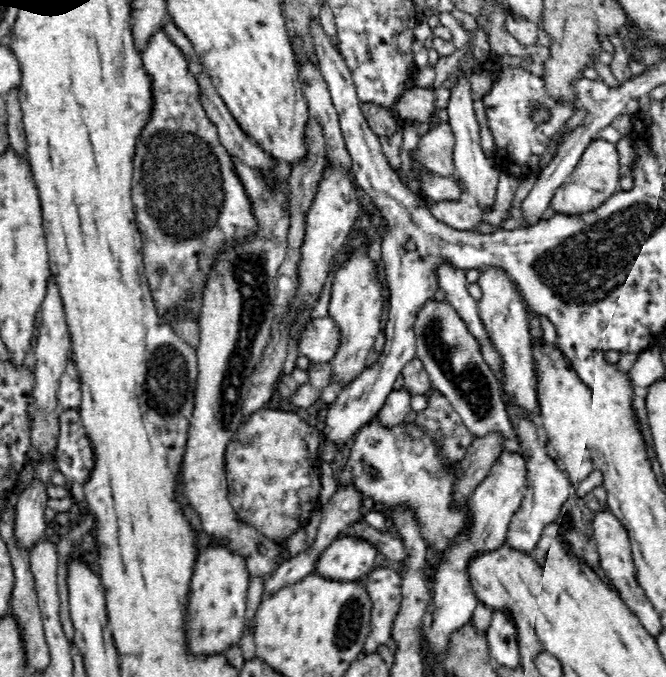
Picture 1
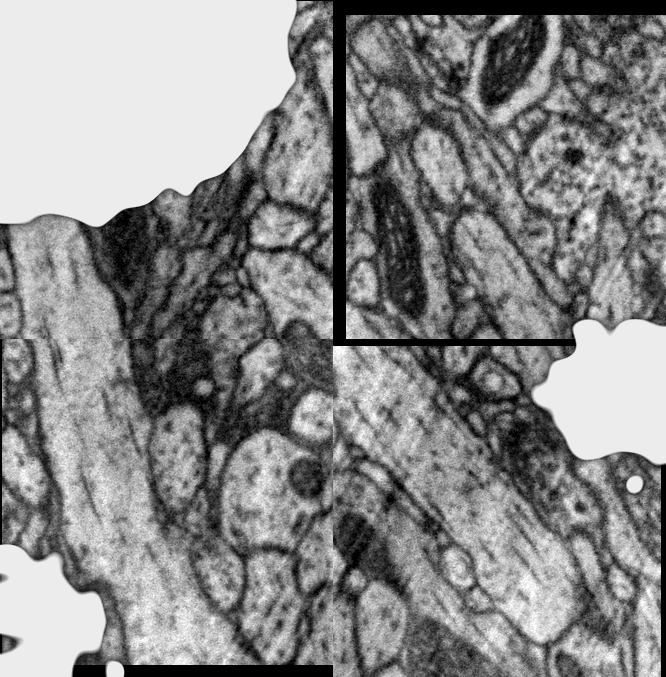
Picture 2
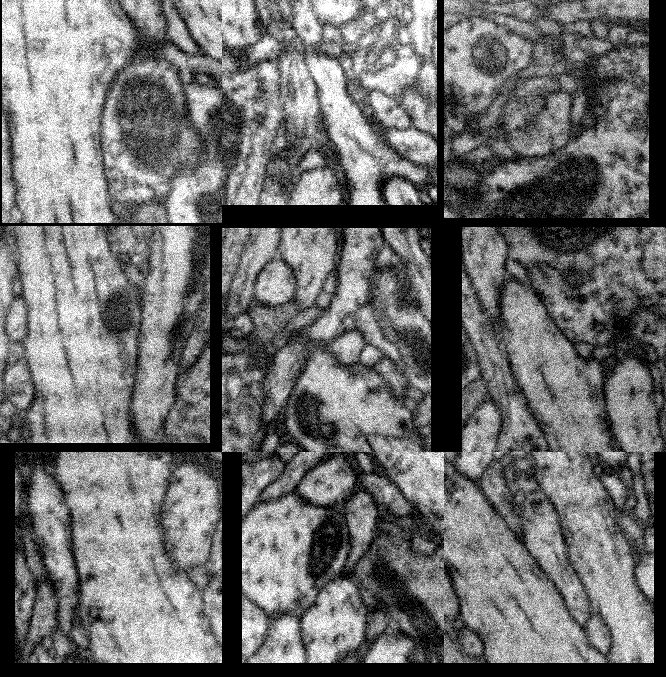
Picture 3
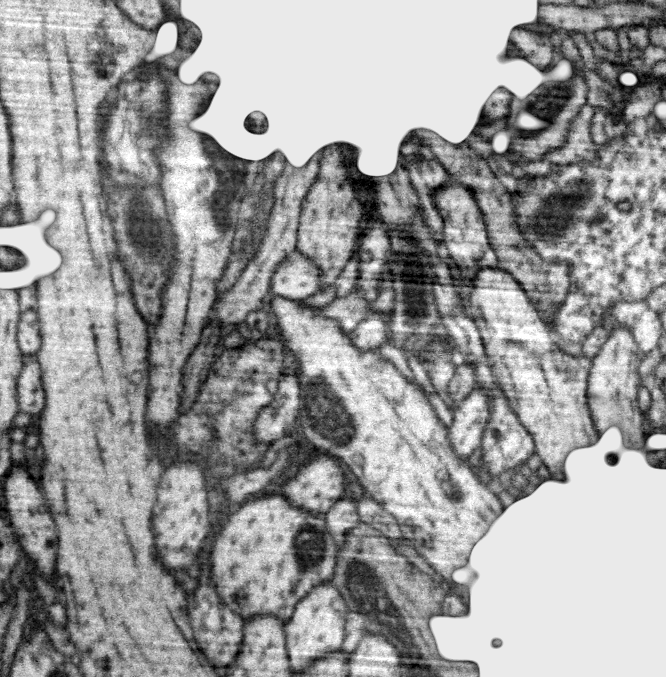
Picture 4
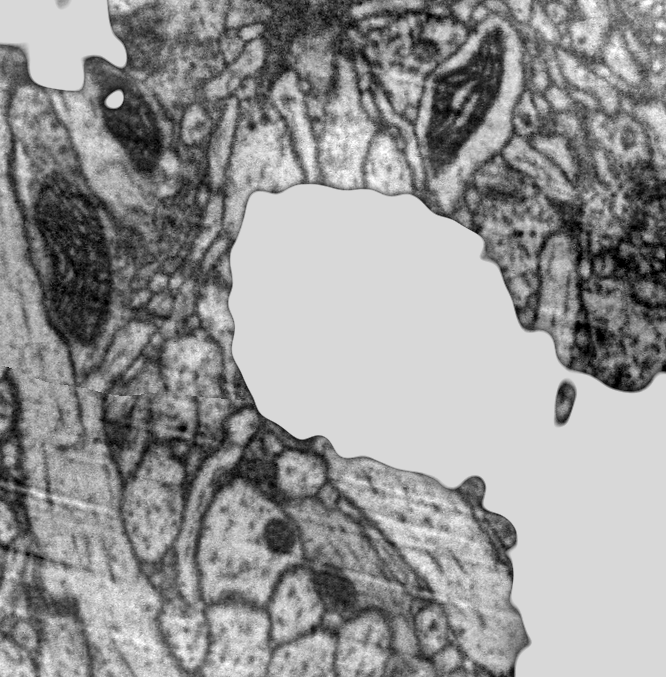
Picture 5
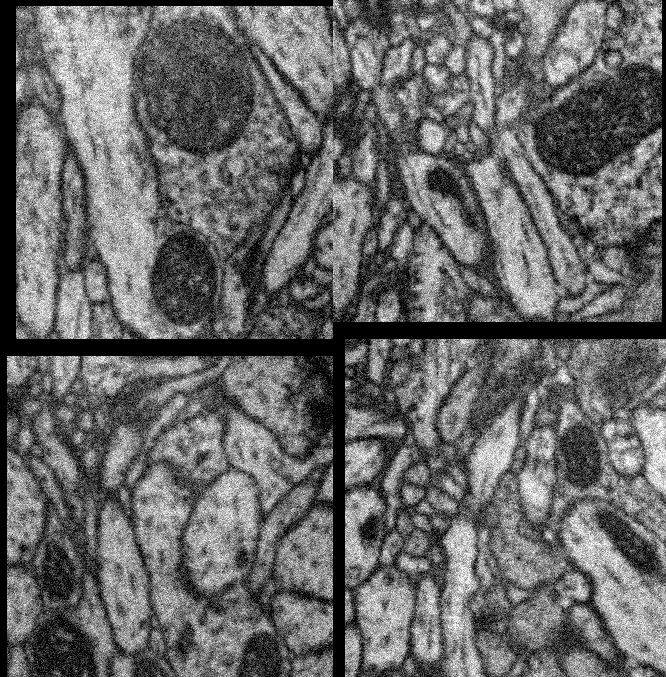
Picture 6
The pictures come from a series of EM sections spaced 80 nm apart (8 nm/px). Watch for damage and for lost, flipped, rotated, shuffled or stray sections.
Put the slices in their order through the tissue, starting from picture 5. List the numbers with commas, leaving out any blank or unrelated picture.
5, 2, 4, 3, 1, 6

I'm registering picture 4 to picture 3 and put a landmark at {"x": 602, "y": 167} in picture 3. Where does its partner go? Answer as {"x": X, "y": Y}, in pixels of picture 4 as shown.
{"x": 619, "y": 175}

